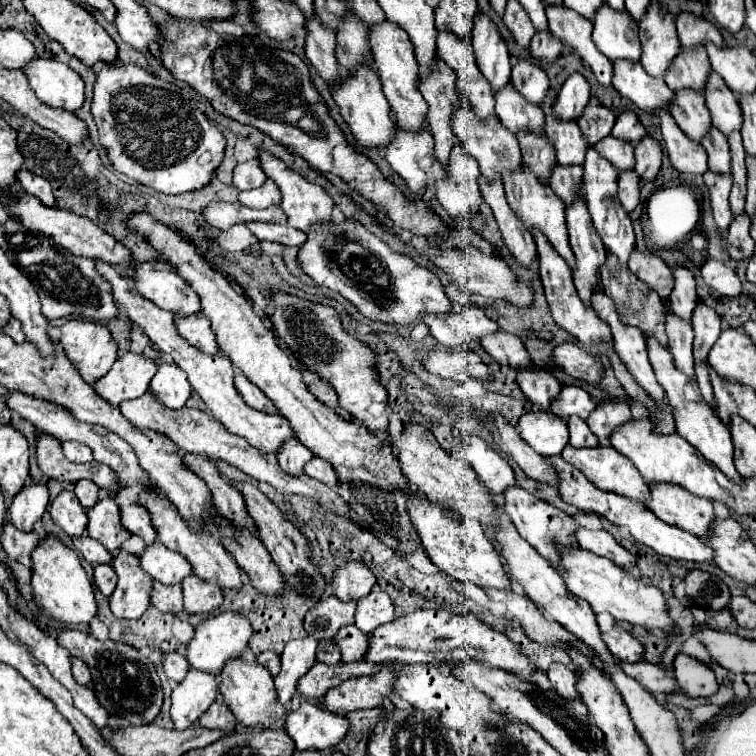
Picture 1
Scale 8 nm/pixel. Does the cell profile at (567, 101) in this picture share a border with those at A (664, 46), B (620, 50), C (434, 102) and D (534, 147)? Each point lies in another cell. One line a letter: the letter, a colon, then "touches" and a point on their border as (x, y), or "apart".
A: apart
B: apart
C: apart
D: apart

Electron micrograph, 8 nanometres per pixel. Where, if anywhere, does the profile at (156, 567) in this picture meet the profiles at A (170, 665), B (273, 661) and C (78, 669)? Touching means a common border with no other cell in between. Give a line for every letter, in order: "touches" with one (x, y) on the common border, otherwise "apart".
A: apart
B: apart
C: apart

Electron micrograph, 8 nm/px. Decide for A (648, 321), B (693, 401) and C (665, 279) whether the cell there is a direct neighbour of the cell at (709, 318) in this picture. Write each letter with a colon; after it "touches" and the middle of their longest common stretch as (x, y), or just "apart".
A: apart
B: touches (702, 397)
C: apart

